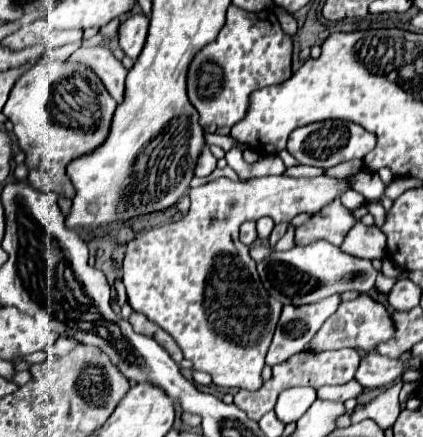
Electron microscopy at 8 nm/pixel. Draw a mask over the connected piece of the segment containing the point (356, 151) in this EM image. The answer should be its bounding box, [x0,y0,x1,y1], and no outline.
[286,120,376,168]

